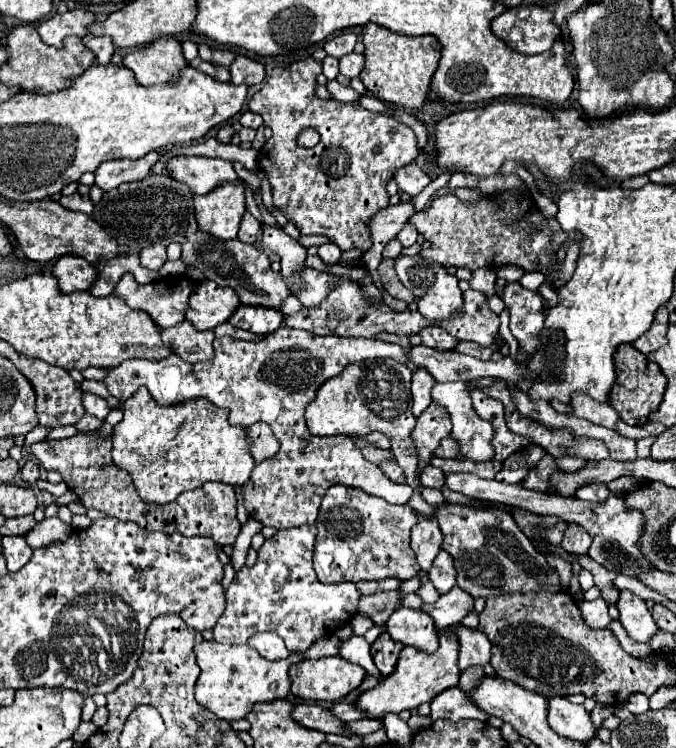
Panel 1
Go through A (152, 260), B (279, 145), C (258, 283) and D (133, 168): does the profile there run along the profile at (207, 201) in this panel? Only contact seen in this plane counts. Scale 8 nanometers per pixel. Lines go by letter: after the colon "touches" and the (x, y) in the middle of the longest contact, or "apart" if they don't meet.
A: apart
B: apart
C: touches (202, 229)
D: apart

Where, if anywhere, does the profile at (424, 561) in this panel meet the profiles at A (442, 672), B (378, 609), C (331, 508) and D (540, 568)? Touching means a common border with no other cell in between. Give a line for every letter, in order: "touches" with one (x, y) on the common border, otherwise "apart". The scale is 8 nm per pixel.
A: apart
B: apart
C: touches (410, 543)
D: touches (440, 531)

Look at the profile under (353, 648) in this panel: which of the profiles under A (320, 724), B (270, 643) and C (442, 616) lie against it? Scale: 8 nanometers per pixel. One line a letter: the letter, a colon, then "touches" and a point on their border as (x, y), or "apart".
A: apart
B: apart
C: apart

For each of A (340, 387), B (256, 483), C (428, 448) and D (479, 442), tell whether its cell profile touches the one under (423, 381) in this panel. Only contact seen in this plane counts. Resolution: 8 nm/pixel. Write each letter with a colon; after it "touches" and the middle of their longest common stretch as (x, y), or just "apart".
A: touches (411, 402)
B: touches (429, 371)
C: touches (424, 409)
D: touches (431, 390)

